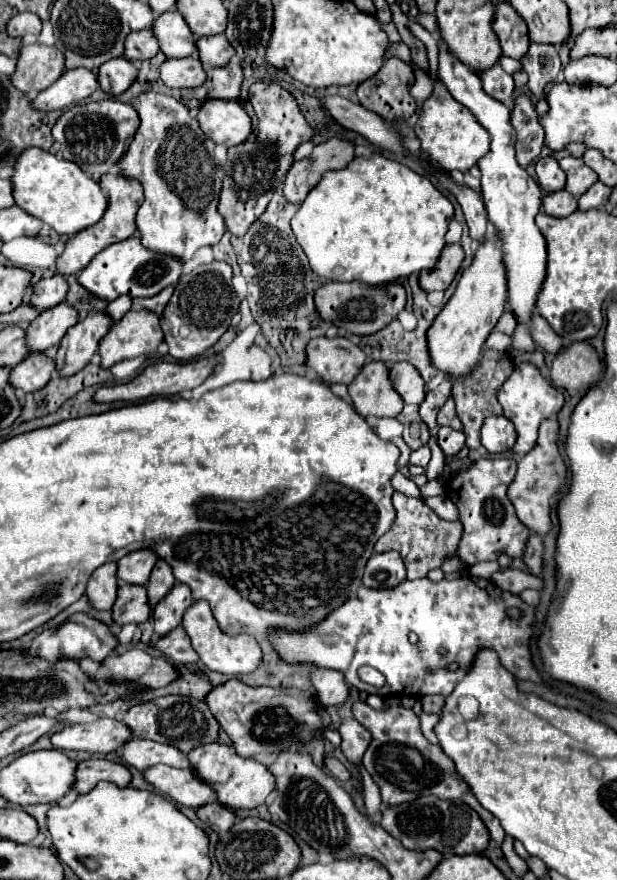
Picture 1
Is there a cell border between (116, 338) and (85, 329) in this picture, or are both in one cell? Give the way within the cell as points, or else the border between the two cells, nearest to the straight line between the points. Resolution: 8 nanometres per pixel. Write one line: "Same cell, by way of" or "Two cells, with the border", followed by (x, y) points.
Two cells, with the border (98, 351), (98, 346), (101, 342), (101, 339), (109, 332), (109, 329), (112, 327), (112, 324), (114, 322)

